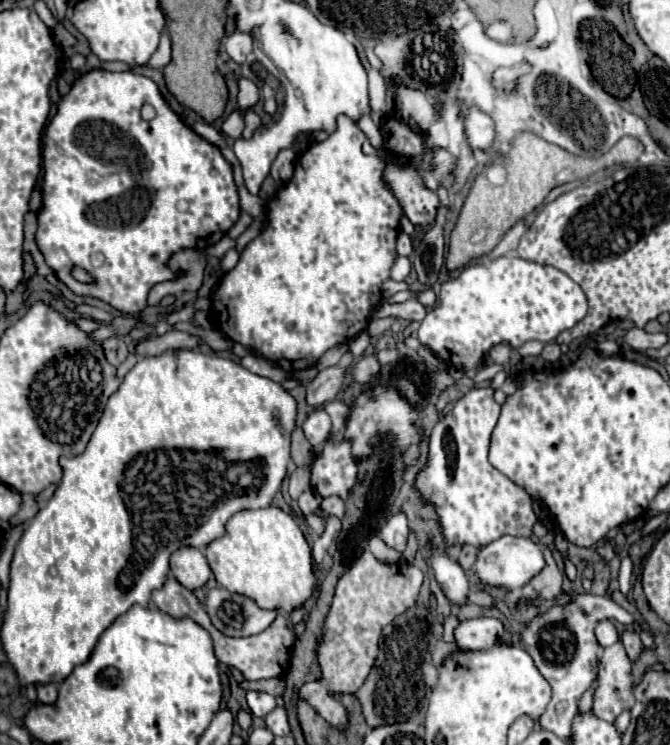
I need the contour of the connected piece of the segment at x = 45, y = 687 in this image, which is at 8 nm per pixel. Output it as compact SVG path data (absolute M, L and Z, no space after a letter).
M36 684L38 700L42 704L54 704L58 698L58 686L56 684Z

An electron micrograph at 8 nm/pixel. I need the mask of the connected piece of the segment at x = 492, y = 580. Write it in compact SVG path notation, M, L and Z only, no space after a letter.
M500 536L498 540L490 542L488 546L480 548L474 570L482 584L488 584L492 588L506 588L508 592L520 590L528 580L532 580L542 568L544 568L544 556L542 548L532 538L518 538L518 536Z

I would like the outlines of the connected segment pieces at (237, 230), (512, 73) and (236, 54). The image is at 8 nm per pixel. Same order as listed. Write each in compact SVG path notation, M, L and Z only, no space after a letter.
M242 212L238 219L238 222L234 224L234 228L230 228L230 232L228 232L228 236L230 238L238 238L248 226L250 226L250 222L252 222L252 218L250 218L250 214L246 214L246 212Z
M521 61L512 67L499 67L492 76L492 86L497 90L516 90L518 78L530 71L531 66L525 61Z
M234 32L226 38L226 52L236 64L244 64L252 52L252 36L244 32Z

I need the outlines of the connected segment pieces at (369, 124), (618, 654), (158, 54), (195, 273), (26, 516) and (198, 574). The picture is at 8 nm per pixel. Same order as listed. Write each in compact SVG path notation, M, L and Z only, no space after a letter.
M362 116L362 120L358 122L358 126L370 136L370 140L372 140L372 144L374 146L378 146L380 144L380 128L374 124L374 120L370 120L370 116Z
M620 642L602 650L598 678L594 688L592 714L600 720L614 722L616 716L634 706L634 680L632 660Z
M162 32L162 36L160 36L160 44L158 44L158 50L156 50L154 56L150 58L148 66L152 66L152 68L164 68L164 66L170 62L170 58L172 58L170 38L168 38L166 32Z
M180 250L176 252L168 262L172 272L178 272L180 276L174 280L166 280L162 284L156 284L150 290L148 306L156 306L166 294L178 294L184 290L198 290L202 286L202 274L206 266L206 258L198 254L196 250Z
M26 494L26 496L22 496L24 500L22 500L22 508L20 508L20 512L10 520L10 524L20 524L20 522L26 522L26 520L30 520L36 512L38 512L38 504L36 504L36 500L34 500L34 496L30 496L30 494Z
M180 548L170 558L172 576L190 590L202 588L208 578L212 576L212 570L206 562L206 556L200 548Z

